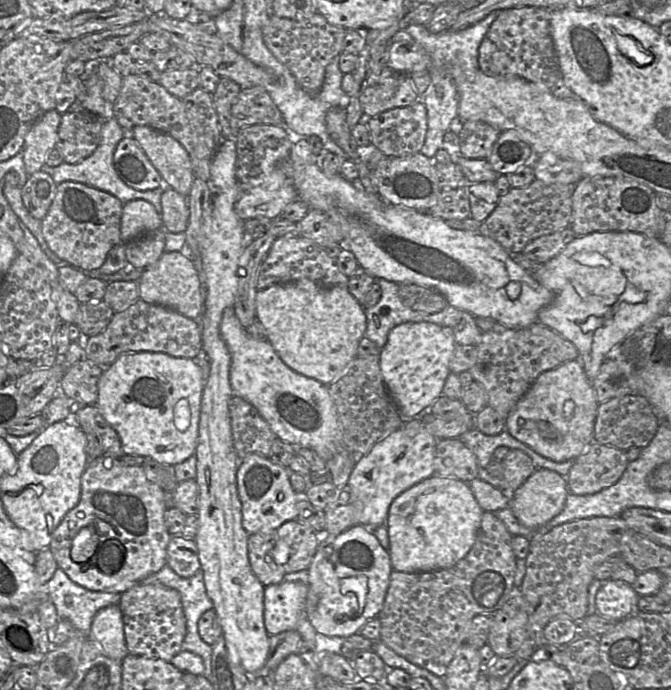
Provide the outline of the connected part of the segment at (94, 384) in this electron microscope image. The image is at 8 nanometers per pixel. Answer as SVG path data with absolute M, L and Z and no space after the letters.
M82 360L68 368L61 380L61 390L81 405L96 405L98 382L104 368L90 360Z

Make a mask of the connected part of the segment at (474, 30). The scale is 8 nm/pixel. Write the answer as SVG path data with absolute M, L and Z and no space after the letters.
M493 11L484 19L460 31L443 31L433 34L428 31L425 25L410 24L405 31L409 33L419 44L421 44L431 57L431 83L420 96L427 108L428 129L421 154L433 159L436 152L443 149L444 136L449 130L450 124L458 117L459 95L455 83L451 77L451 68L460 66L470 70L479 69L478 53L479 47L488 32L490 26L498 17L499 11Z

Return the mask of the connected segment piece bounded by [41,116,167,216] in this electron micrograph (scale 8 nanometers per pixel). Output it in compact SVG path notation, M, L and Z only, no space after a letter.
M112 116L107 120L103 120L103 127L100 134L100 142L98 144L97 149L91 156L87 157L83 161L76 164L69 164L63 162L62 164L56 167L50 167L48 165L44 165L41 170L48 173L53 178L53 180L57 185L65 181L75 181L83 183L114 195L123 204L127 203L128 201L136 199L146 200L154 206L157 213L161 216L162 213L161 195L166 190L167 186L163 184L162 186L153 190L138 191L126 185L121 180L114 167L113 157L116 146L119 143L119 141L128 133L129 131L126 131L124 128L122 128L117 122L116 118Z

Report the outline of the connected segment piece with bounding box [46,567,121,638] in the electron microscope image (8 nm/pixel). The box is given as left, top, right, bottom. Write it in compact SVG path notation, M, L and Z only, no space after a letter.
M59 567L46 584L46 591L60 620L68 620L73 627L89 636L94 616L101 609L120 603L120 594L90 591L74 583Z

